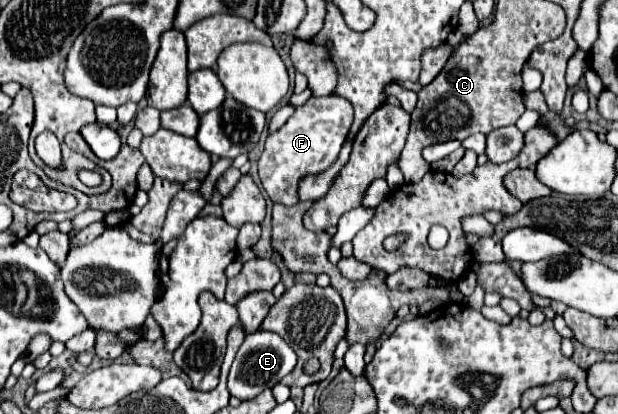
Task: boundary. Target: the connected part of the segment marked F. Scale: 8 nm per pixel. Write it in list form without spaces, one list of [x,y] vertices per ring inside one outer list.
[[[338,96],[310,98],[304,106],[296,108],[288,122],[266,140],[266,150],[258,162],[260,180],[272,202],[294,206],[298,204],[298,184],[306,176],[322,174],[338,160],[340,148],[350,132],[354,108],[350,100]]]

